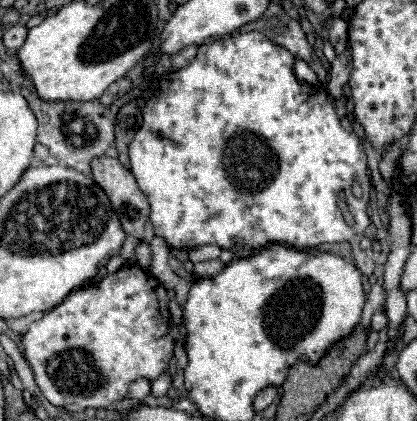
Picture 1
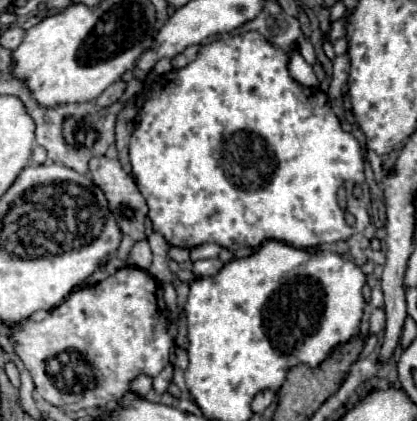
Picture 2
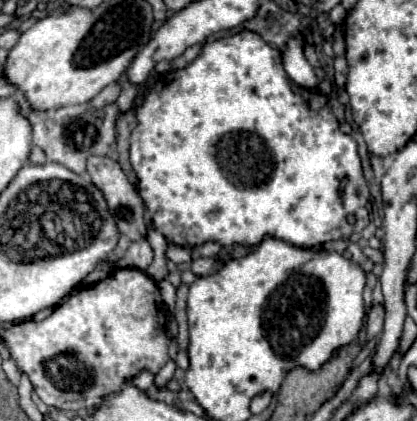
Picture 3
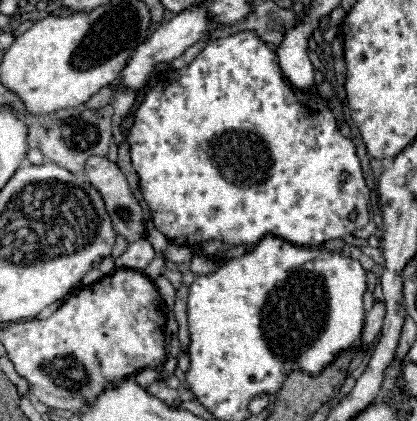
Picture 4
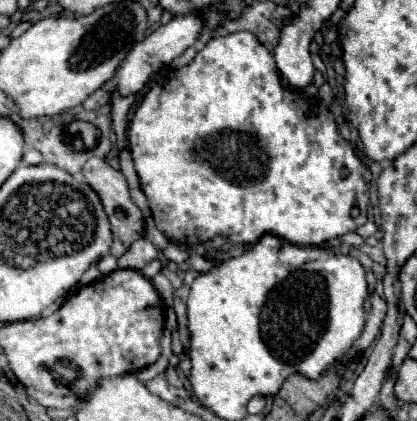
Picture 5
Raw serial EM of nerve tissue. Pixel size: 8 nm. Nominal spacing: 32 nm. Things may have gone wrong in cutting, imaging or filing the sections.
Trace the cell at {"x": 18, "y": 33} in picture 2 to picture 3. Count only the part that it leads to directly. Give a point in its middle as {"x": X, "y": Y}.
{"x": 6, "y": 40}

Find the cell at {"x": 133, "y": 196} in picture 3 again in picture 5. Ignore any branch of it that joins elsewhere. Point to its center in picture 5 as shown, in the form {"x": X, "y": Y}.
{"x": 126, "y": 222}

